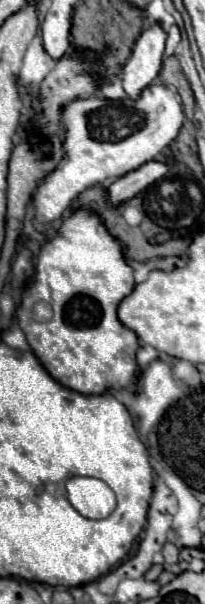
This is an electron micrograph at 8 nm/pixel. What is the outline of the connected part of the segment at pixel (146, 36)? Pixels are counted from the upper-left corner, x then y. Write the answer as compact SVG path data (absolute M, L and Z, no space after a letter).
M160 23L150 25L138 37L132 55L124 65L124 77L122 77L124 89L132 99L136 99L140 91L148 87L154 81L154 77L160 73L166 37L168 33Z

